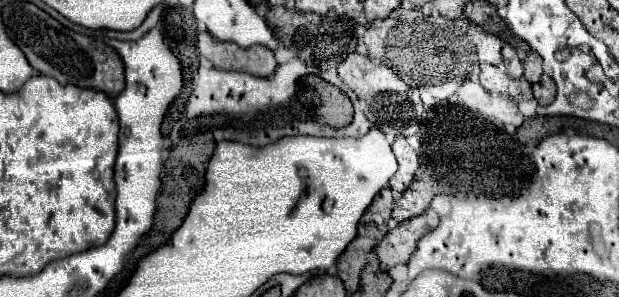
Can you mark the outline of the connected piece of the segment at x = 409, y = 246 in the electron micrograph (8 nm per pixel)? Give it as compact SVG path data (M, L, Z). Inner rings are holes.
M429 207L421 215L411 217L391 229L375 247L381 261L381 271L389 271L399 263L409 261L417 249L417 241L431 229L439 225L439 215Z

